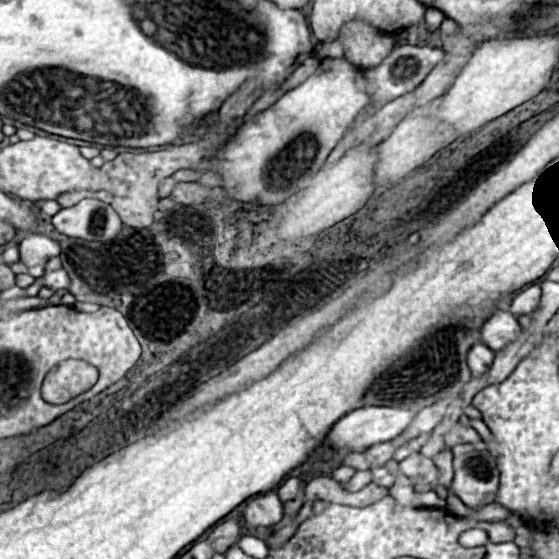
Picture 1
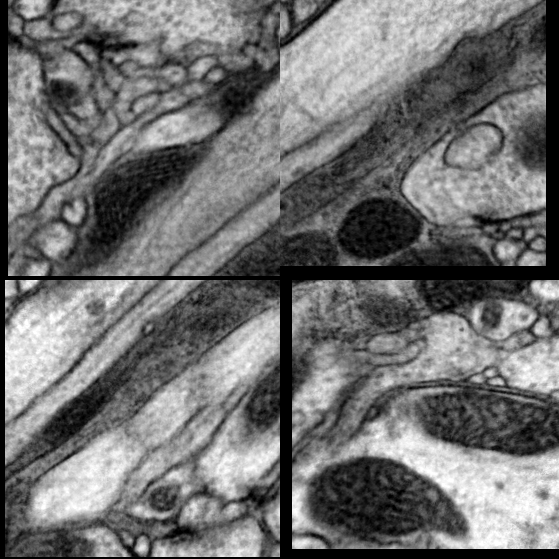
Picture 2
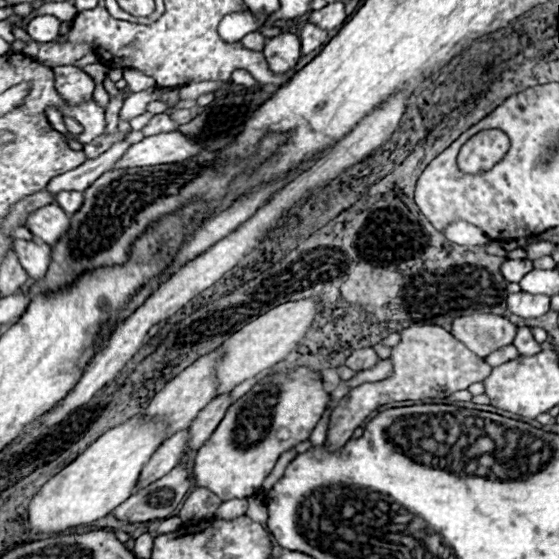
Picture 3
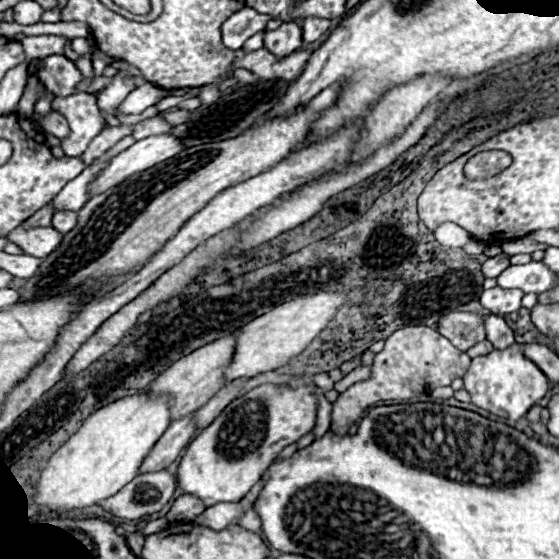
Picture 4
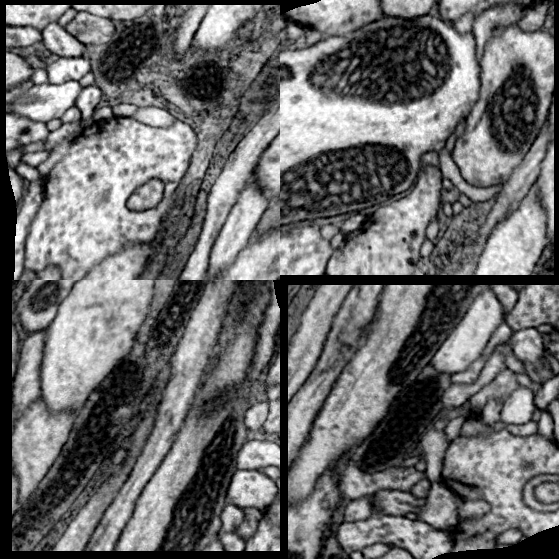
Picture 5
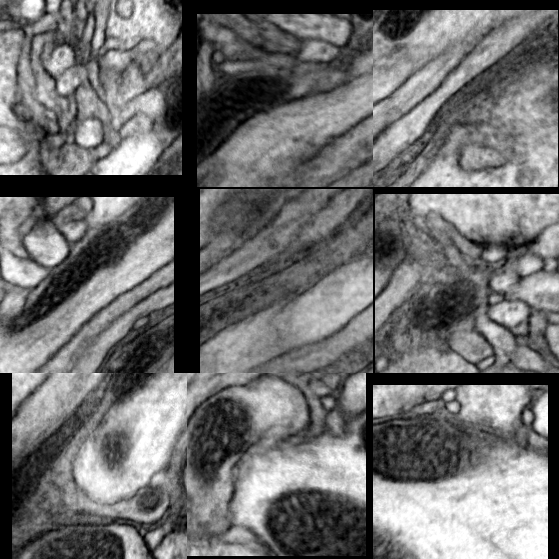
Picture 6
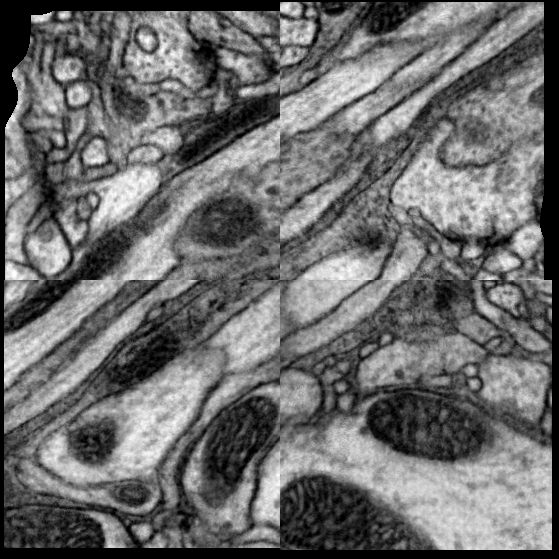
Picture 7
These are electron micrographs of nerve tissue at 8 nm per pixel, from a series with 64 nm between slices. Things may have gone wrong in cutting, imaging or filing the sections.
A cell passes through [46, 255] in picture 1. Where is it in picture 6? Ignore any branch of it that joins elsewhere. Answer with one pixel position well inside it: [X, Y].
[509, 314]

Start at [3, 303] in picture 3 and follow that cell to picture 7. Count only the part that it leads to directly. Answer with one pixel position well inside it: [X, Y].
[15, 290]

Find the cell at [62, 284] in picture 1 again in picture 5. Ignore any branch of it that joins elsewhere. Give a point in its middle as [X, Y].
[88, 97]

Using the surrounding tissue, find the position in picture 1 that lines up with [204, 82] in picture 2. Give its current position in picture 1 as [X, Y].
[354, 467]

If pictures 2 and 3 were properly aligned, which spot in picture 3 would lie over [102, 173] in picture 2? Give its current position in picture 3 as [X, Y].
[102, 171]

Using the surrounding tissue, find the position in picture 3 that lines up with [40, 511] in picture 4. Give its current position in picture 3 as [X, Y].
[40, 527]

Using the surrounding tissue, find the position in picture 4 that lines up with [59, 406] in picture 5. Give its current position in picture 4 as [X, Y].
[170, 392]

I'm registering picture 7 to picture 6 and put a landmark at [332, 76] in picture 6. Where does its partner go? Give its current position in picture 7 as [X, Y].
[302, 76]

